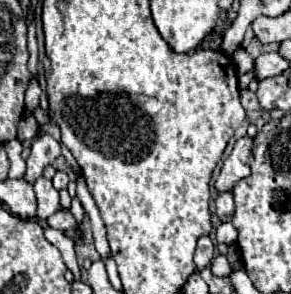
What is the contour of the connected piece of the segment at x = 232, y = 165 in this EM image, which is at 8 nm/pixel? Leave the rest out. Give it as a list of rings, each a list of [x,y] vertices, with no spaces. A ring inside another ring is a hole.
[[[239,138],[233,152],[229,154],[229,158],[223,162],[221,172],[215,180],[215,188],[217,192],[227,192],[231,190],[241,178],[245,178],[247,174],[251,174],[251,142],[253,138]]]

